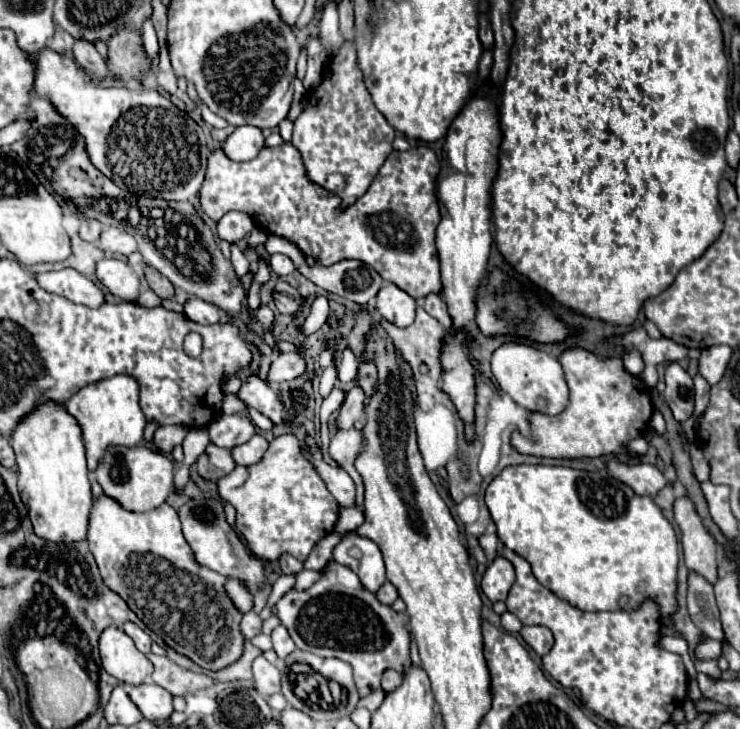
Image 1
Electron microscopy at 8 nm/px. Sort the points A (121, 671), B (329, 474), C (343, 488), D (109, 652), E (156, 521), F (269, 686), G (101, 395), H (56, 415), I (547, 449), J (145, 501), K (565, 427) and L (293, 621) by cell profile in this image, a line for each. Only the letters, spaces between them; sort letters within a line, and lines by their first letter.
A D
B C
E
F
G
H
I K
J
L

